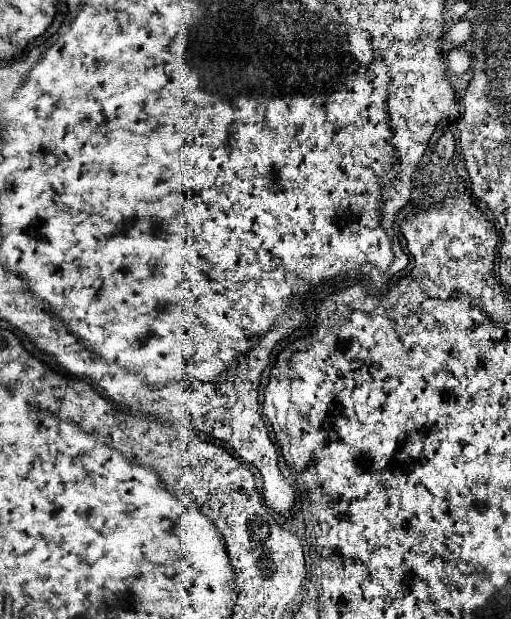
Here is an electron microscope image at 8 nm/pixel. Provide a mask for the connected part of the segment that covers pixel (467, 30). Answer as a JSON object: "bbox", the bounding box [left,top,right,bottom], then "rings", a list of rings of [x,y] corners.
{"bbox":[445,20,472,48],"rings":[[[459,20],[459,22],[455,22],[455,24],[447,30],[447,34],[445,34],[445,42],[449,42],[453,48],[463,46],[463,44],[467,42],[467,38],[471,36],[471,33],[472,23],[465,22],[465,20]]]}

